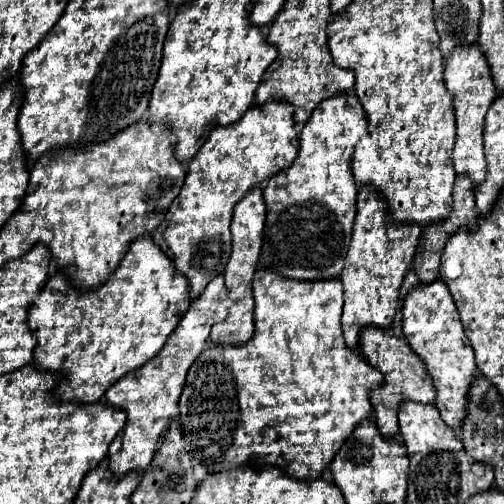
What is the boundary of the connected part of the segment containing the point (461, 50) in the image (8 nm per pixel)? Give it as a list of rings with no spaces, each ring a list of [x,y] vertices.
[[[478,43],[472,45],[460,45],[456,47],[448,59],[444,69],[444,83],[448,91],[454,97],[454,109],[456,109],[456,145],[452,153],[452,161],[458,175],[468,175],[474,185],[480,183],[486,175],[486,159],[484,159],[484,141],[482,141],[482,127],[486,111],[490,109],[492,101],[496,99],[496,87],[492,87],[492,75],[488,71],[488,61],[484,51],[478,47]]]

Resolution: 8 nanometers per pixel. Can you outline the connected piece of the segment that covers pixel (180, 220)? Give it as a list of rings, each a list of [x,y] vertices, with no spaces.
[[[268,99],[262,105],[252,105],[234,125],[216,127],[188,163],[184,187],[172,201],[164,223],[160,223],[152,239],[172,259],[176,269],[186,275],[194,297],[216,275],[224,273],[232,253],[230,221],[238,199],[296,159],[298,133],[294,125],[294,107],[286,101]]]

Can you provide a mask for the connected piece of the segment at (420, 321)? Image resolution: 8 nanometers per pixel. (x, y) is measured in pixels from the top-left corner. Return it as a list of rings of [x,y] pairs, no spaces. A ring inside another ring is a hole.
[[[436,279],[432,283],[422,283],[420,287],[414,287],[404,297],[402,331],[408,345],[424,361],[424,367],[434,381],[436,387],[434,405],[438,407],[442,419],[452,429],[460,429],[460,423],[464,421],[464,399],[476,373],[476,361],[474,361],[474,351],[458,319],[458,309],[454,305],[454,299],[442,279]]]

